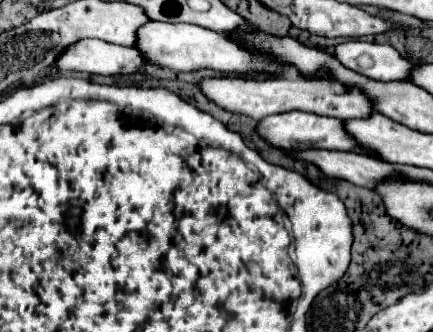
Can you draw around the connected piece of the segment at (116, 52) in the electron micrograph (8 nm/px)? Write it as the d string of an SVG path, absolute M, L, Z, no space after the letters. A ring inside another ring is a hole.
M80 39L76 41L76 45L70 45L68 51L64 51L64 55L60 55L56 59L56 67L58 71L84 71L84 73L98 73L98 75L118 75L118 73L134 73L134 71L144 71L144 65L146 61L142 59L140 51L136 51L134 47L122 47L122 45L112 45L112 43L106 43L106 41L100 41L100 39Z

